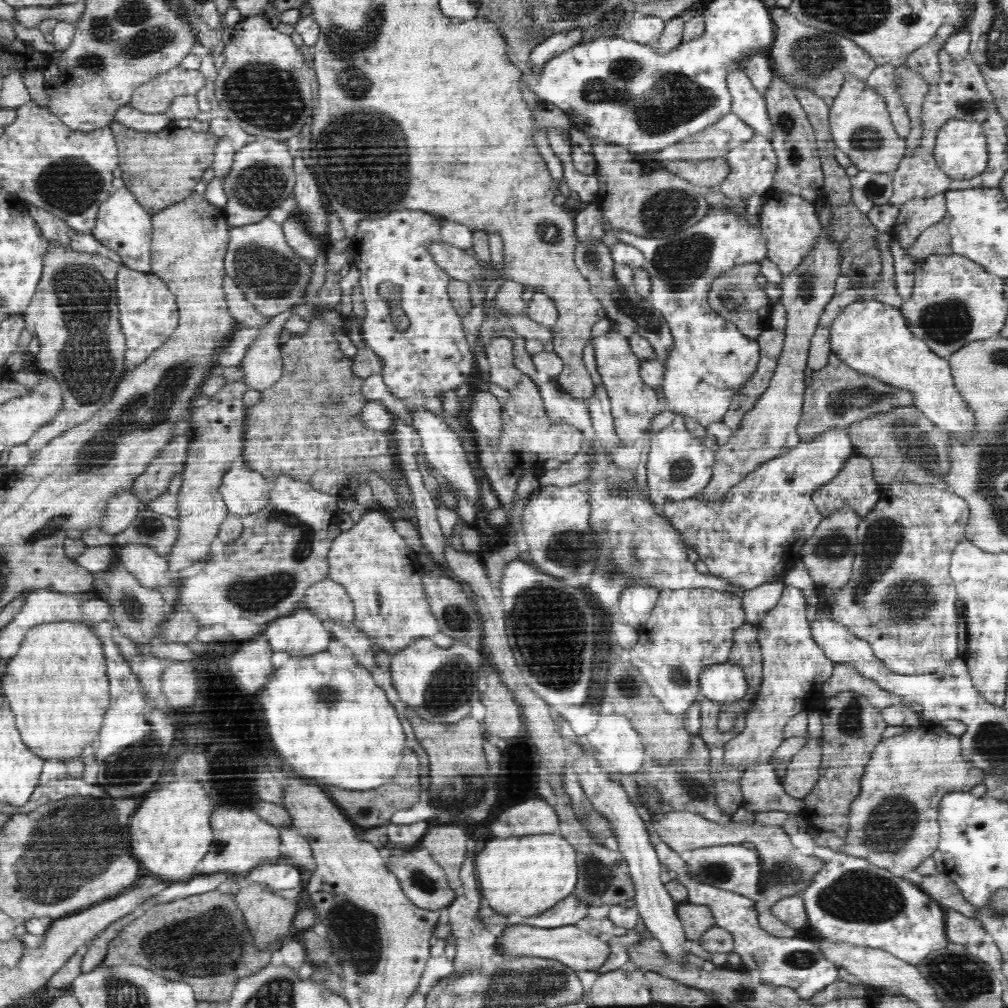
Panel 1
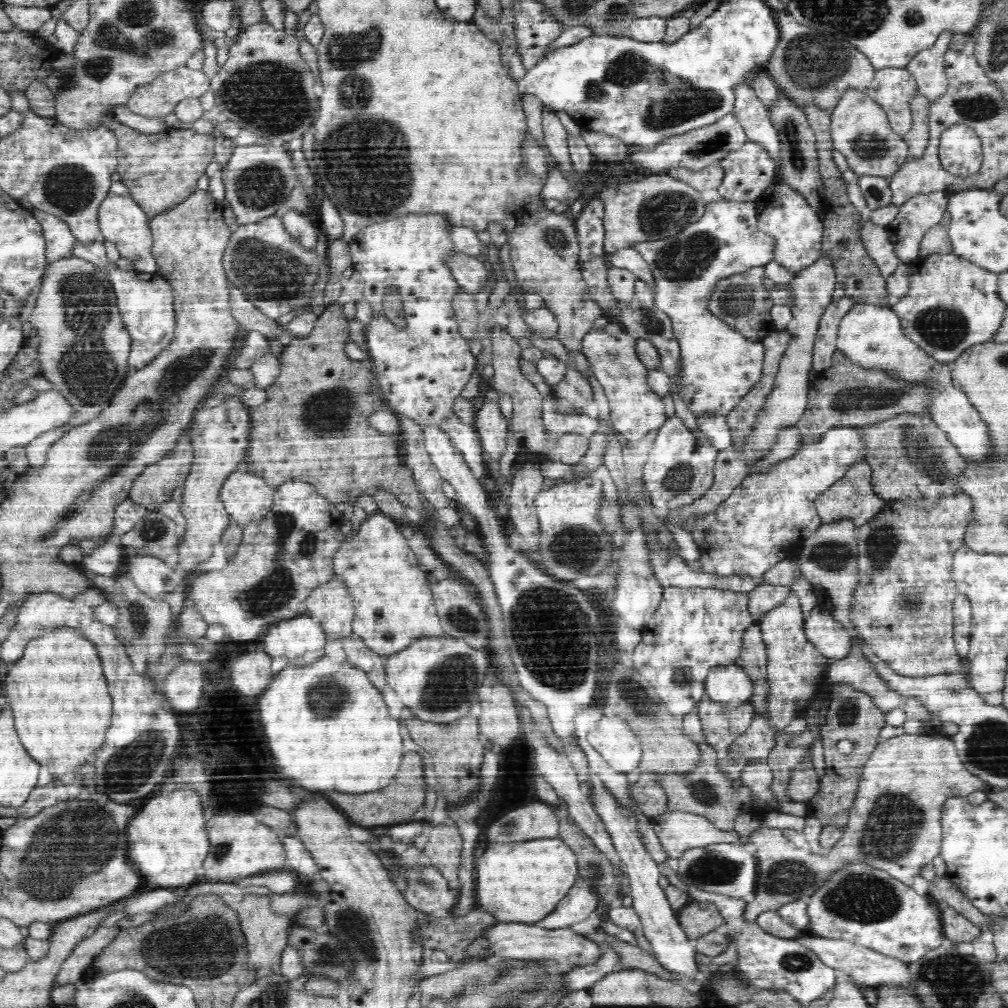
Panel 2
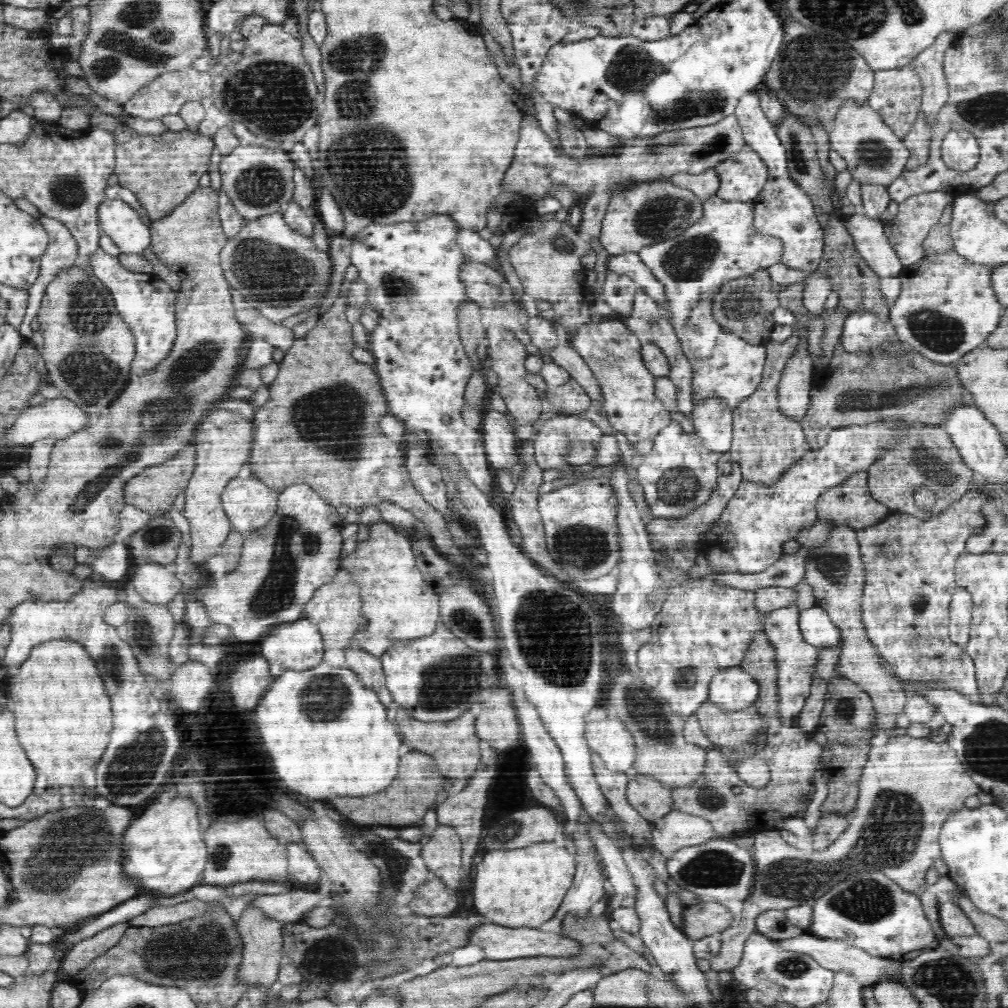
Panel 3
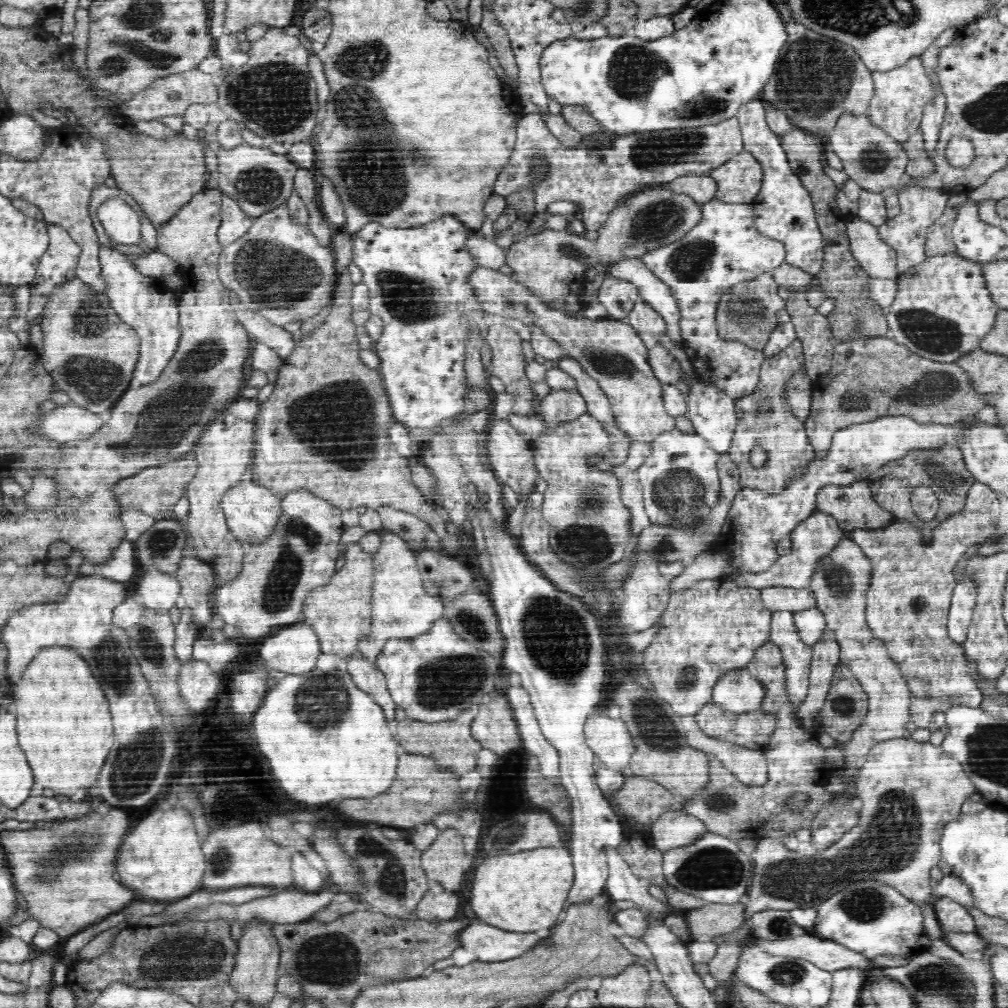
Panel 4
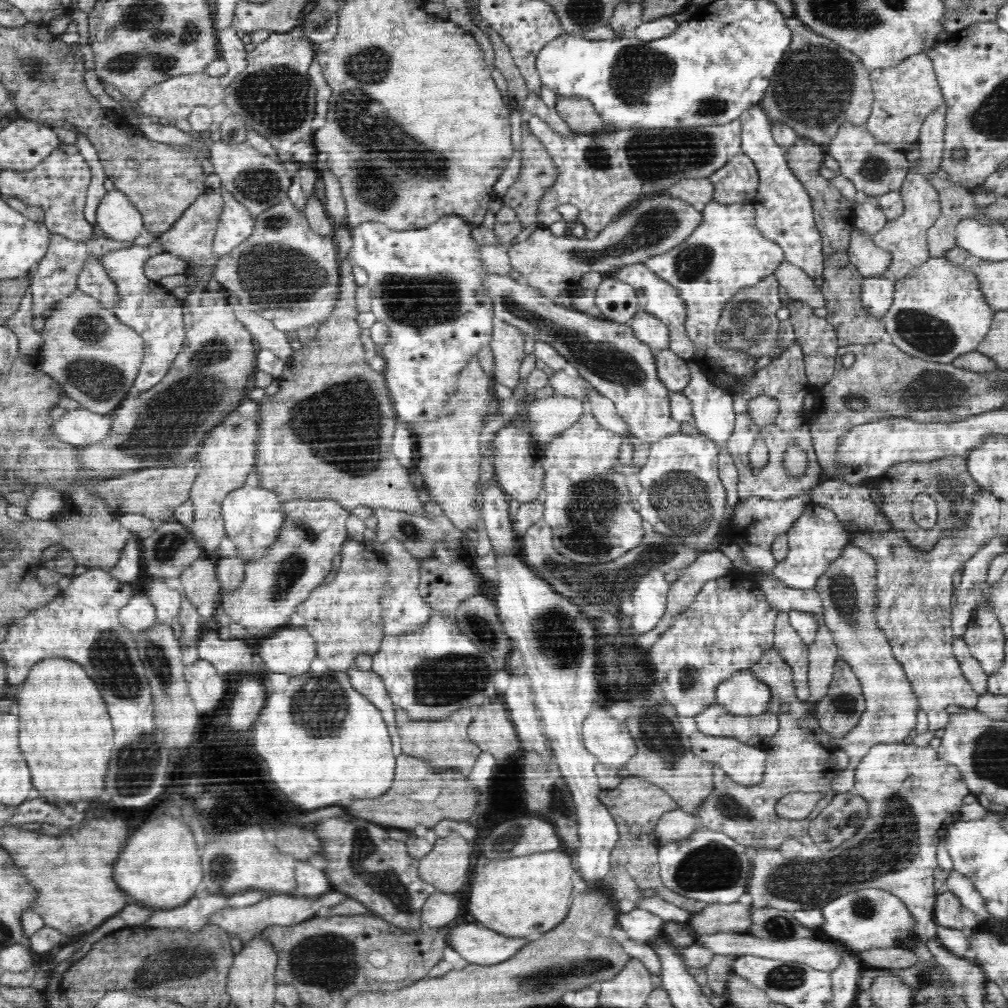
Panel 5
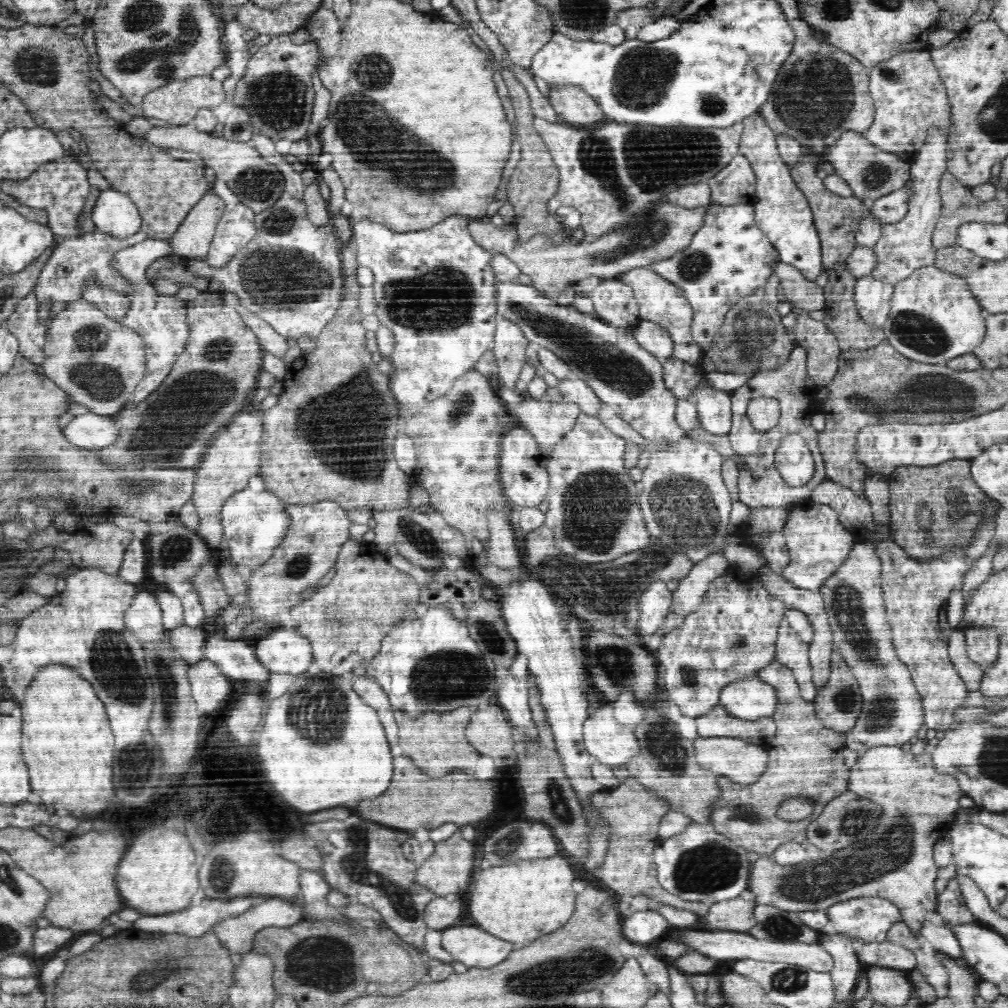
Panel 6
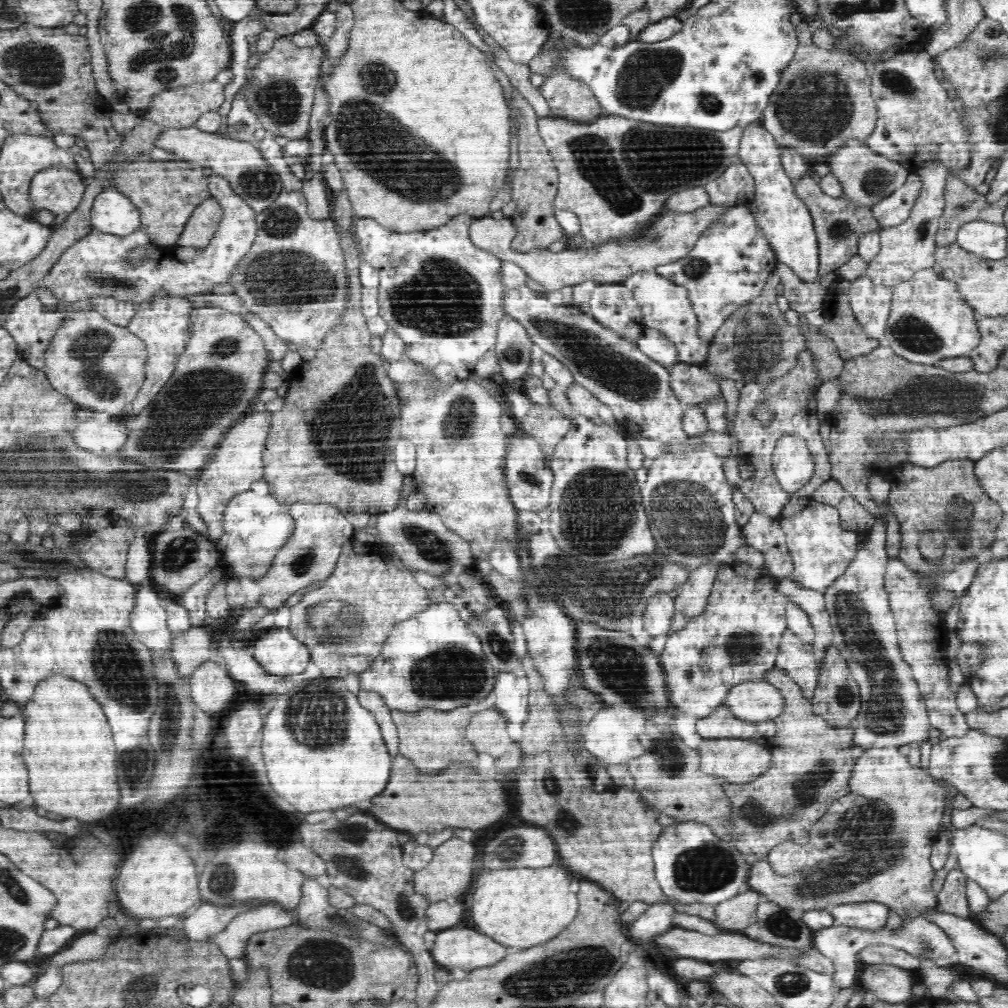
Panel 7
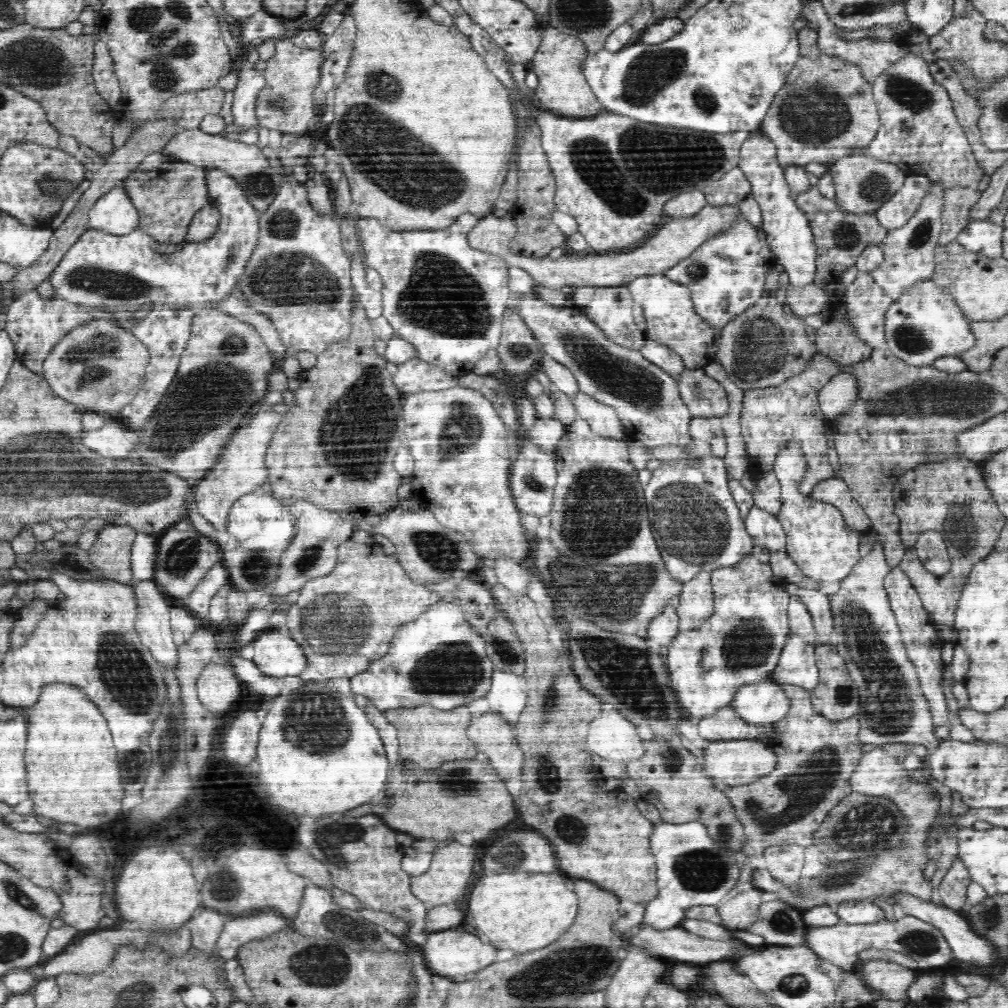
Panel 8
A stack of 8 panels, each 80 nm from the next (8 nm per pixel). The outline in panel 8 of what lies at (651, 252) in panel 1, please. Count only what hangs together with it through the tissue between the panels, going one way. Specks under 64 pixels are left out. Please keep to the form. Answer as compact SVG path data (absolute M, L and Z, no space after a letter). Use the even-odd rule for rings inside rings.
M741 212L731 224L728 230L711 236L689 258L664 271L668 279L690 290L696 313L709 328L714 329L722 329L738 314L755 306L764 295L766 276L777 264L774 257L764 258L762 254L762 248L768 250L767 237L762 229L752 227Z

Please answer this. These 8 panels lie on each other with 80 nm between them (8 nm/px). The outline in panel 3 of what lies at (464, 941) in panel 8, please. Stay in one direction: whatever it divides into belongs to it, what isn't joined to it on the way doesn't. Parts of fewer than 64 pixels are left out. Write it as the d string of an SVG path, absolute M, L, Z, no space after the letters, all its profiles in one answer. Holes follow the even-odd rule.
M484 922L474 927L469 934L469 944L480 946L484 958L490 960L510 960L526 957L572 957L581 952L581 942L564 934L546 933L538 927L508 927L492 922Z

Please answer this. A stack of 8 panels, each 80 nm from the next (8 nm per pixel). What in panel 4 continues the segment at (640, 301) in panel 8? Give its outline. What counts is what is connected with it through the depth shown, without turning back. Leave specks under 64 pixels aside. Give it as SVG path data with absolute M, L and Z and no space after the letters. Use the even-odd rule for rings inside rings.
M622 259L608 268L608 275L631 282L639 291L638 297L650 305L665 320L666 334L673 344L682 347L679 336L679 307L672 297L671 289L658 279L641 259Z

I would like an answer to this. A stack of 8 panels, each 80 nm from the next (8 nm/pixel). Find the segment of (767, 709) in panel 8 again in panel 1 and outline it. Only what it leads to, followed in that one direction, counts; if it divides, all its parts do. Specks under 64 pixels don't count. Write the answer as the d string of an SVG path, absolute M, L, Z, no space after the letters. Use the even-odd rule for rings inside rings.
M730 662L706 666L699 678L701 697L728 706L744 698L749 687L743 668Z

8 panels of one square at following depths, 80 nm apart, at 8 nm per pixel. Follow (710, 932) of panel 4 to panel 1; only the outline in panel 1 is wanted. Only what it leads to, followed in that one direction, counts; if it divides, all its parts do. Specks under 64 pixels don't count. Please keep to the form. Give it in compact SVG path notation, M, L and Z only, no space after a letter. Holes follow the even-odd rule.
M690 902L678 904L677 915L682 923L688 942L698 941L708 928L717 925L712 911L706 905Z

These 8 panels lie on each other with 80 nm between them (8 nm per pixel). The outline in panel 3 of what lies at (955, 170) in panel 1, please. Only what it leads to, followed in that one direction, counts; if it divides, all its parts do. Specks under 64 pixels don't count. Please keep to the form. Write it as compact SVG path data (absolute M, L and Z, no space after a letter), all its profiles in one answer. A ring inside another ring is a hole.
M950 130L942 138L941 151L946 166L959 173L972 170L981 156L977 138L966 130Z

